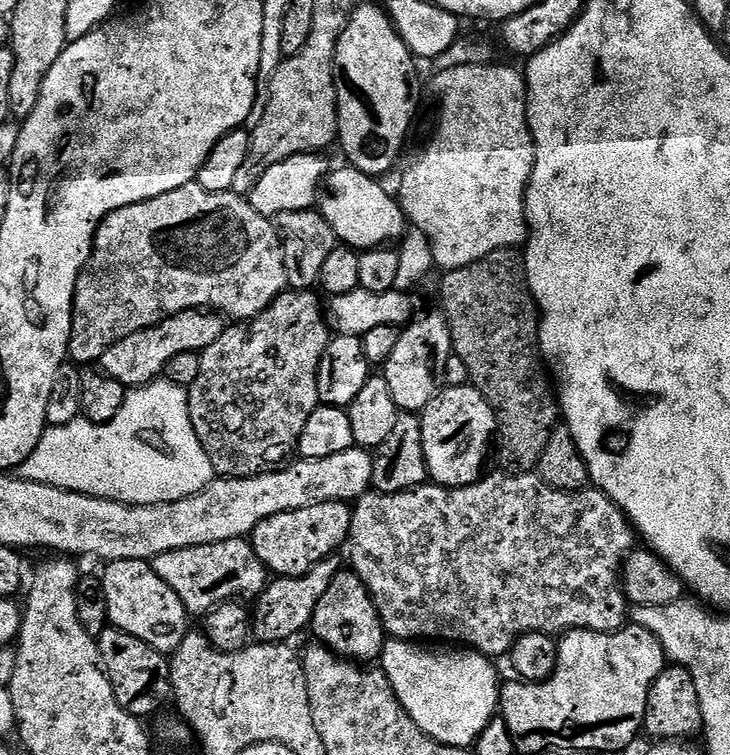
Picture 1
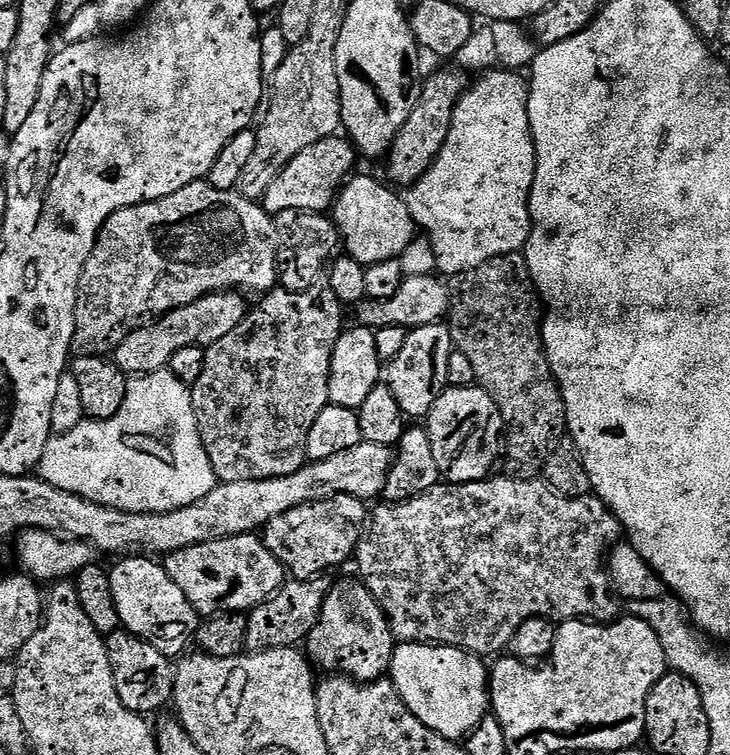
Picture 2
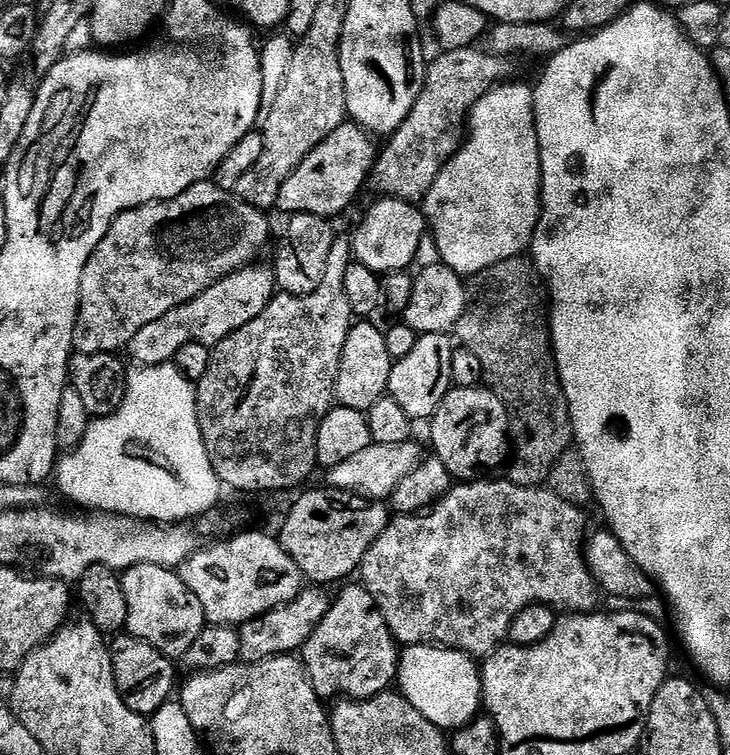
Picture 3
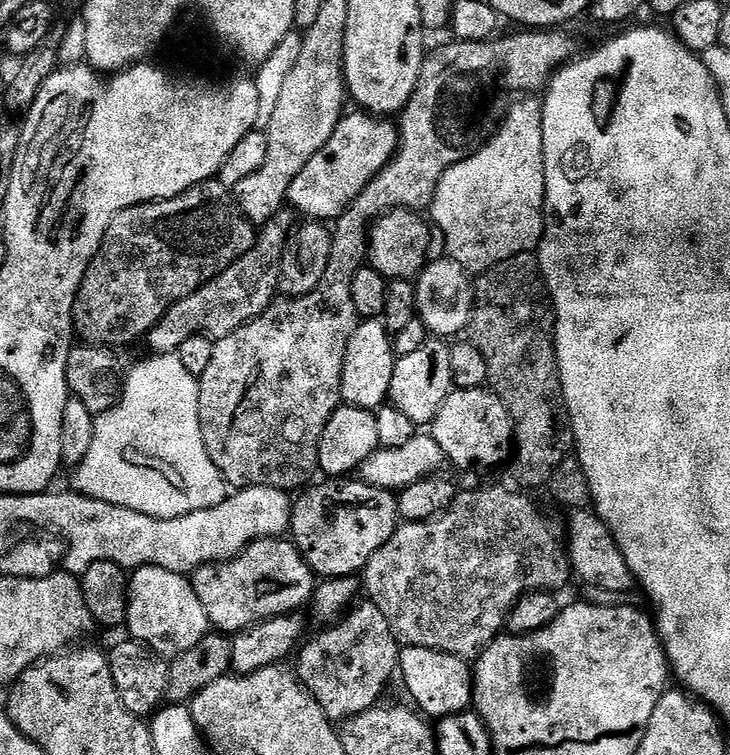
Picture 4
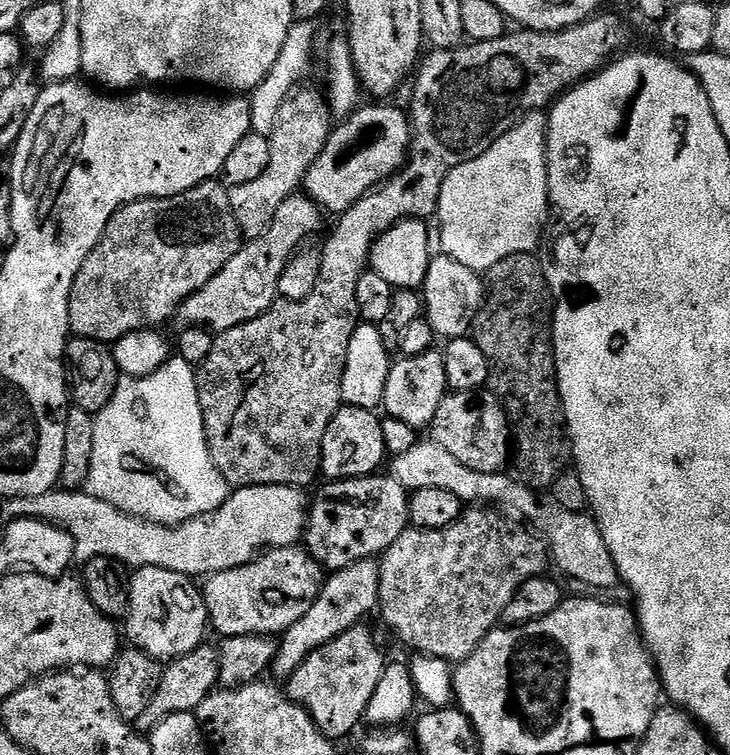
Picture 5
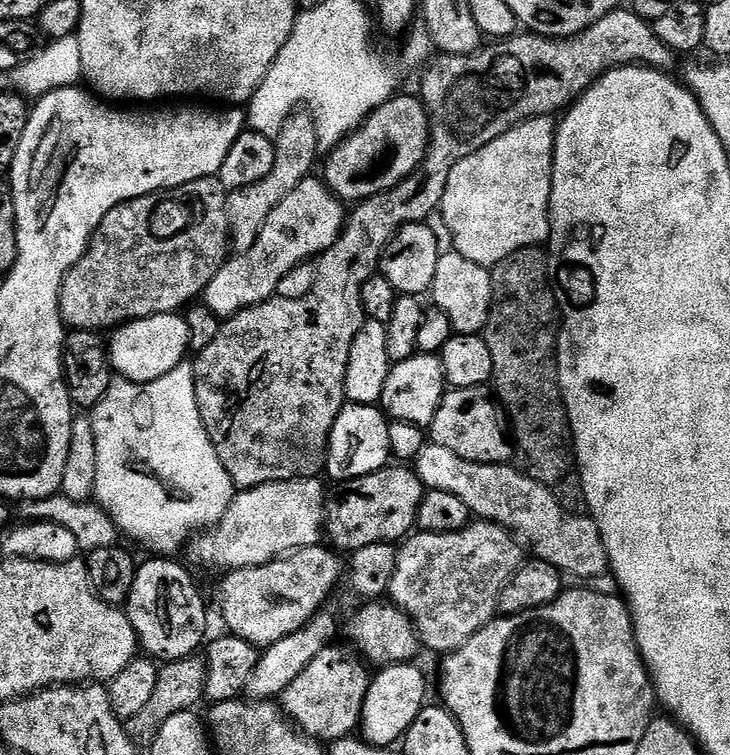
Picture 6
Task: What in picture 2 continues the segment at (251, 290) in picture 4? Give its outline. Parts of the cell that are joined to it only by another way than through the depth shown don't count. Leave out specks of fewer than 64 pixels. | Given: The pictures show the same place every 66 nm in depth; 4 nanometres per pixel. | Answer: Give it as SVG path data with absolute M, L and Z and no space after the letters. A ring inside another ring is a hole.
M239 291L214 292L195 300L193 304L182 306L178 310L168 312L150 326L142 330L134 330L126 342L122 342L114 353L114 362L121 368L125 376L135 378L149 376L152 372L163 372L168 367L170 358L178 354L178 350L186 350L186 346L195 344L196 347L207 350L218 338L226 338L234 326L238 326L248 315L249 305L244 305L245 297Z

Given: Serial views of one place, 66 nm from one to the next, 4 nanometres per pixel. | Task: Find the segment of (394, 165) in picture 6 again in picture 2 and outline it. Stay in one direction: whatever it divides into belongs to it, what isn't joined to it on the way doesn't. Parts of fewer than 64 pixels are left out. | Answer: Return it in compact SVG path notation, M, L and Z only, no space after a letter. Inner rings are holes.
M343 135L327 136L322 142L314 142L307 150L302 150L298 158L294 158L270 182L270 190L266 190L262 206L268 211L268 215L275 218L286 210L298 210L299 212L323 212L327 213L336 198L340 189L353 175L358 153L351 140Z

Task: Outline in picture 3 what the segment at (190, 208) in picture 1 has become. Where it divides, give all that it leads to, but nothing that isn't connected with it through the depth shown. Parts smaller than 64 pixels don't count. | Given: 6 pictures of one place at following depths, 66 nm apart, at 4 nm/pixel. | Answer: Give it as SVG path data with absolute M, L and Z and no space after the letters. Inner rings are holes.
M214 182L195 184L169 200L155 200L153 204L121 212L82 270L73 349L82 354L119 353L127 349L138 330L150 326L150 322L158 322L162 314L170 314L170 310L190 302L239 268L249 267L268 244L268 220L264 216L267 215L261 209L222 190Z

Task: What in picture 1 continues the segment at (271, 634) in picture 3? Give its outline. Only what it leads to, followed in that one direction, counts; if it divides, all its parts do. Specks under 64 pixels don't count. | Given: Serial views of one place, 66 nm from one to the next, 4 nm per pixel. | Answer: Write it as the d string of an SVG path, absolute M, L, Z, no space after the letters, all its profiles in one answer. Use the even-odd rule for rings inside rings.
M333 554L318 562L304 576L282 576L273 579L268 587L260 593L252 612L252 635L262 644L282 644L291 641L300 631L307 629L314 618L314 610L318 610L318 602L322 602L322 594L330 582L342 570L341 557Z

